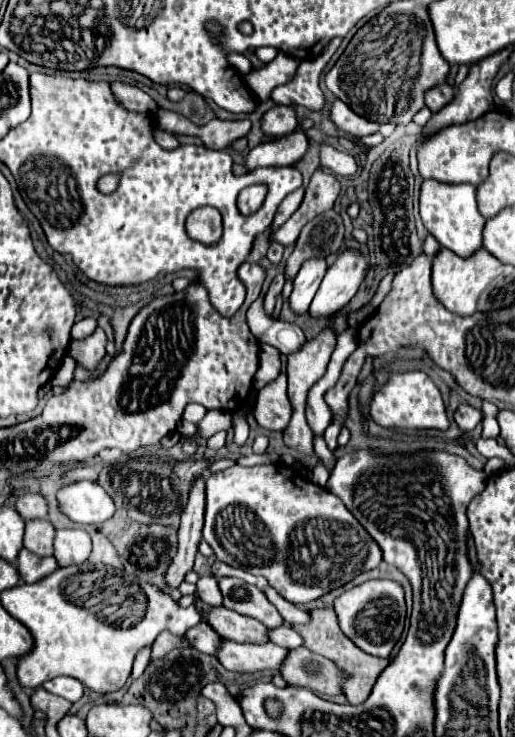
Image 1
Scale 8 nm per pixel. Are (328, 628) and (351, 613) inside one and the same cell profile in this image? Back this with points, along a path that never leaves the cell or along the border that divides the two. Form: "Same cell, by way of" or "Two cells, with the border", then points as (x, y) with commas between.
Two cells, with the border (333, 608), (340, 625), (340, 630), (360, 650), (372, 656), (389, 659)

